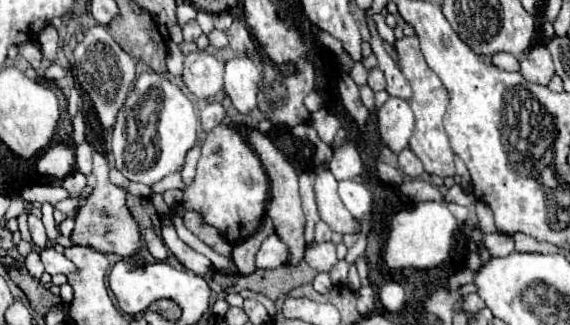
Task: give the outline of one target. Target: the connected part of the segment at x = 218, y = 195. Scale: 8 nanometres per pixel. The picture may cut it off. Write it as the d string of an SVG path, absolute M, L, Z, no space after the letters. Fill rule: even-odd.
M220 124L208 134L202 144L194 182L178 188L184 190L182 206L186 210L202 210L202 214L206 214L206 222L218 226L230 244L240 244L256 230L268 200L268 178L260 158L254 154L246 138L228 124Z

